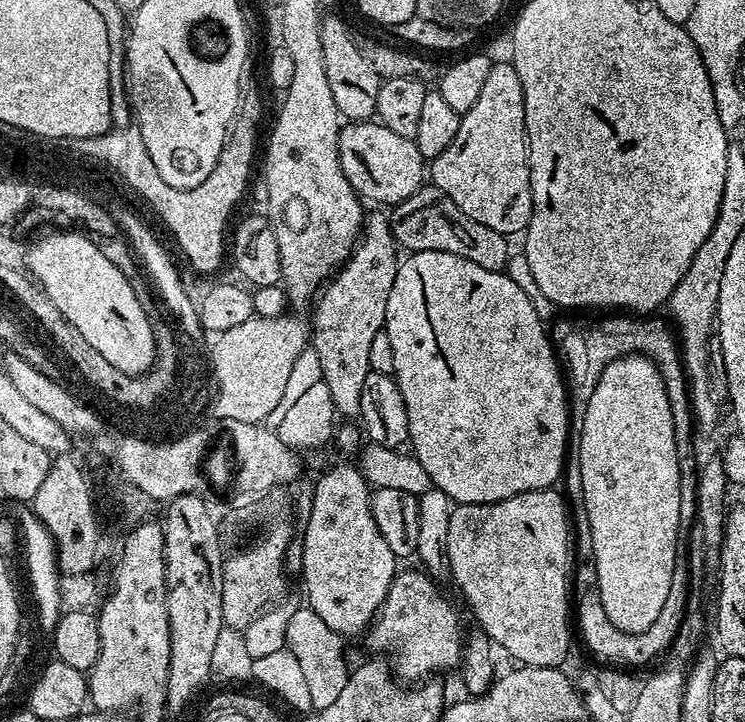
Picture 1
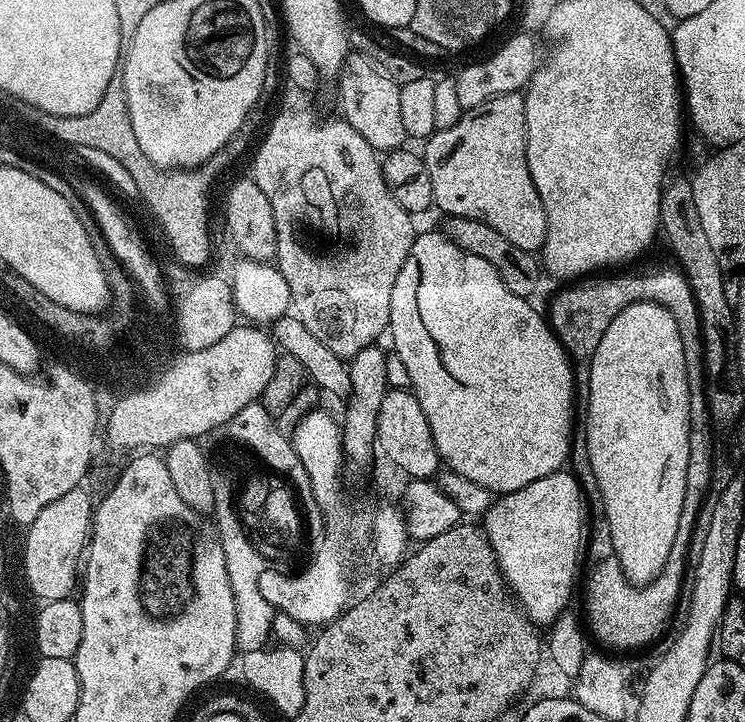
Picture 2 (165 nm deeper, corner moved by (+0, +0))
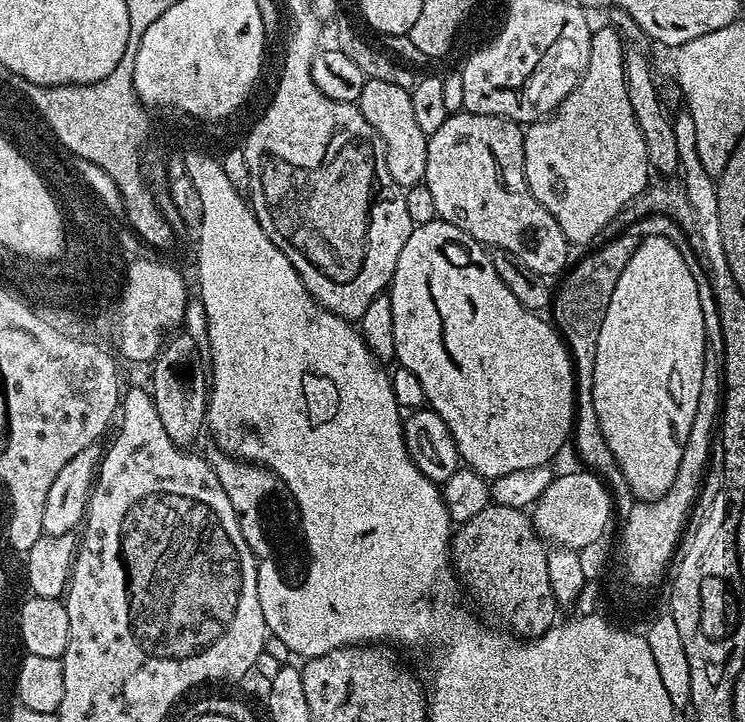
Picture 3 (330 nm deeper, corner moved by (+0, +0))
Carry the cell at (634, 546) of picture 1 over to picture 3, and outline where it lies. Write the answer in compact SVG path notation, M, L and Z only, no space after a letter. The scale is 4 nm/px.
M661 239L644 244L640 248L636 260L631 260L627 270L622 270L620 285L614 286L612 308L606 309L604 332L598 334L598 350L594 354L594 378L592 379L592 401L594 414L598 414L598 426L608 436L608 444L612 444L612 452L620 456L620 465L628 472L628 480L640 496L656 496L656 492L664 492L668 488L668 480L672 480L672 472L676 472L676 460L680 460L680 444L684 444L684 432L688 432L688 419L692 416L692 408L696 408L696 388L700 388L700 307L698 307L698 290L700 284L692 273L692 268L683 256L676 256L677 242L664 244Z

